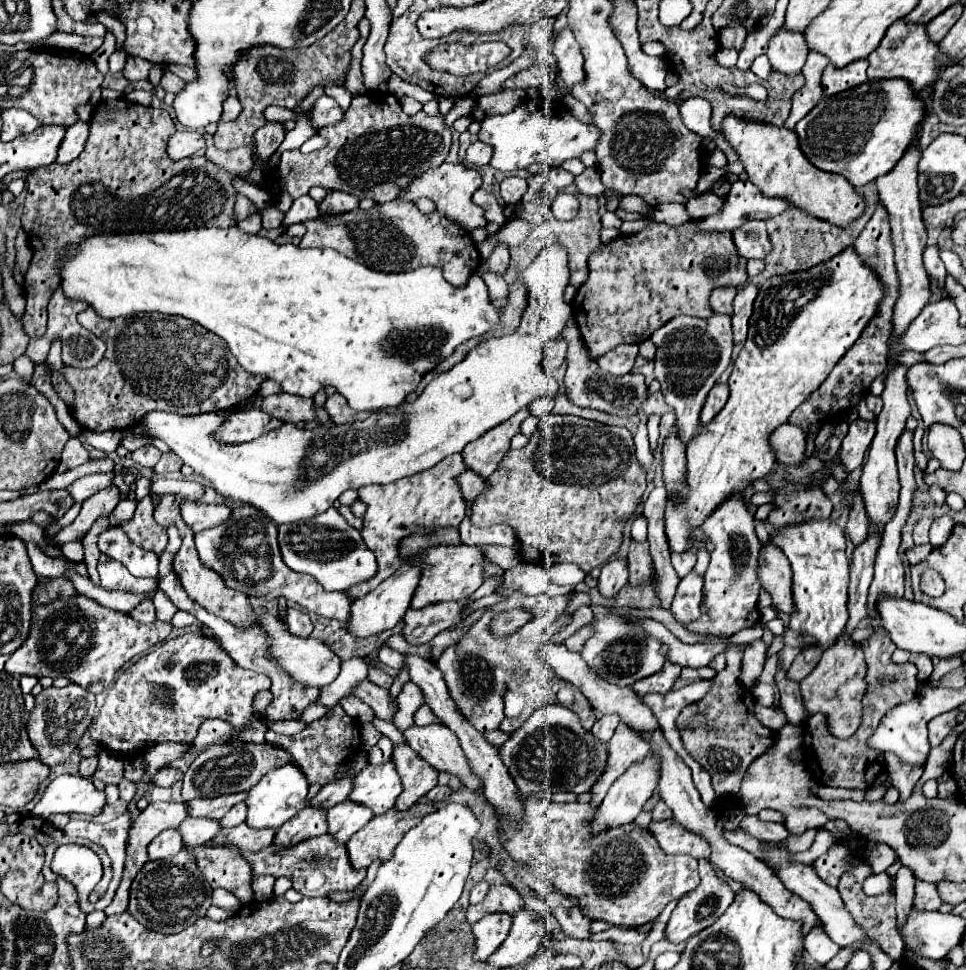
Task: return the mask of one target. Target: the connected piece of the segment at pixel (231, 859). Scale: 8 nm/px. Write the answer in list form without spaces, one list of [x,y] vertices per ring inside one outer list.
[[[191,847],[189,851],[195,851],[197,865],[213,889],[223,887],[231,891],[241,903],[253,901],[251,881],[255,875],[251,865],[241,855],[217,847]]]

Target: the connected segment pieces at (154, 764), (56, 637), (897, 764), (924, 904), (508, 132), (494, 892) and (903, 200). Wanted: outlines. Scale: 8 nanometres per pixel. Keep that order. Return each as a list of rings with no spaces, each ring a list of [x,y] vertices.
[[[161,743],[152,746],[146,751],[144,759],[146,764],[146,773],[141,779],[141,787],[137,792],[136,797],[143,797],[148,783],[151,782],[151,777],[161,768],[168,763],[182,758],[186,751],[189,749],[188,745],[183,743]]]
[[[75,595],[71,599],[53,599],[47,605],[33,605],[29,637],[9,657],[9,661],[5,663],[5,671],[9,675],[33,675],[33,677],[51,677],[51,679],[57,679],[61,675],[91,693],[101,693],[111,685],[117,671],[127,661],[131,661],[135,655],[141,655],[141,653],[153,649],[155,645],[167,641],[167,635],[171,633],[173,627],[171,627],[171,623],[163,623],[163,621],[153,621],[149,625],[143,625],[125,615],[117,615],[113,621],[113,629],[121,637],[107,637],[107,607],[101,607],[99,603],[95,603],[93,599],[89,599],[85,595]]]
[[[885,753],[885,769],[887,769],[889,777],[891,777],[893,787],[897,787],[899,793],[901,793],[899,801],[905,801],[911,795],[915,783],[923,775],[923,765],[917,765],[917,767],[907,765],[901,759],[897,759],[893,753]]]
[[[915,883],[915,897],[913,897],[913,907],[917,911],[935,911],[941,907],[941,899],[937,895],[937,885],[935,883]]]
[[[555,102],[555,108],[531,107],[529,103],[517,105],[513,111],[505,115],[489,115],[481,121],[479,141],[493,147],[491,167],[499,171],[517,171],[525,169],[531,163],[539,163],[547,167],[559,167],[563,161],[579,157],[585,151],[593,151],[599,139],[599,129],[593,125],[585,125],[571,117],[561,103]]]
[[[491,885],[487,897],[467,909],[467,923],[475,925],[487,913],[509,913],[515,915],[525,909],[521,895],[509,885]]]
[[[919,133],[915,137],[915,143],[911,143],[905,155],[899,159],[897,167],[893,167],[893,171],[883,175],[881,179],[875,179],[877,189],[879,189],[879,199],[889,213],[891,239],[895,245],[895,265],[897,265],[897,273],[901,281],[901,295],[897,299],[897,307],[893,313],[893,319],[895,319],[893,335],[901,335],[901,331],[909,327],[909,323],[921,313],[921,309],[927,305],[927,299],[929,299],[929,277],[923,267],[923,249],[927,247],[927,229],[921,219],[921,201],[919,201],[919,189],[917,189],[917,163],[921,157],[917,143],[919,143]]]

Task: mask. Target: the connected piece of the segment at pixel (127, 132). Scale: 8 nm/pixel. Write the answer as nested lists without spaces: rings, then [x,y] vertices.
[[[125,97],[101,101],[95,105],[93,119],[89,121],[89,137],[85,149],[75,161],[67,165],[51,163],[39,169],[19,170],[9,173],[3,179],[5,183],[13,179],[25,179],[29,192],[21,217],[22,227],[33,249],[31,267],[25,275],[27,311],[21,319],[23,331],[29,337],[45,335],[47,303],[53,291],[57,289],[57,277],[53,277],[51,271],[57,269],[59,257],[65,255],[65,251],[77,247],[77,243],[81,243],[83,239],[101,233],[113,235],[113,233],[129,233],[129,231],[183,231],[183,229],[197,229],[197,227],[233,227],[235,225],[233,207],[239,193],[235,187],[231,187],[231,179],[241,177],[251,185],[261,187],[265,183],[265,163],[277,151],[277,147],[285,137],[285,129],[281,123],[267,123],[261,129],[257,129],[253,135],[255,139],[253,169],[249,171],[249,175],[237,175],[211,163],[203,155],[201,159],[199,157],[187,157],[181,161],[169,159],[165,155],[165,141],[169,141],[173,133],[175,133],[175,125],[165,109],[141,107]]]

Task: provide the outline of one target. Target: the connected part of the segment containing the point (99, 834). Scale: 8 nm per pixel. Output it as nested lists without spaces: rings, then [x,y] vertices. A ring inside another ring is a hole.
[[[126,811],[121,817],[117,817],[111,823],[105,823],[105,825],[97,825],[93,821],[83,821],[83,819],[71,819],[67,823],[67,827],[63,829],[67,837],[81,837],[81,839],[89,839],[91,843],[101,845],[111,859],[113,879],[111,879],[109,889],[105,891],[105,895],[93,905],[97,911],[103,911],[113,901],[113,895],[119,887],[121,873],[123,873],[123,861],[125,861],[125,839],[129,835],[131,823],[133,821],[131,821],[129,812]]]

